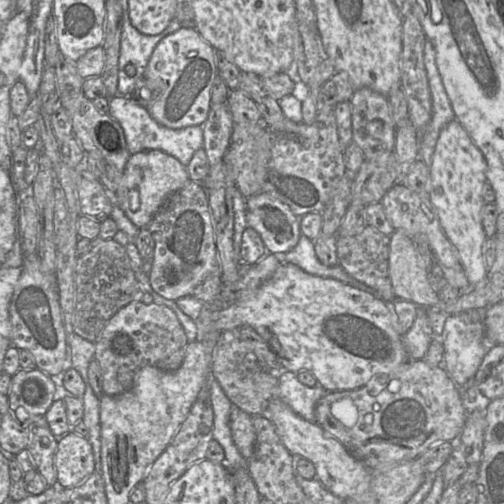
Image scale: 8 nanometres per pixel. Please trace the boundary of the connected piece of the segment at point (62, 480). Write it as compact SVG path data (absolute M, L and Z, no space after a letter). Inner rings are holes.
M73 431L61 436L54 455L56 478L63 488L70 488L94 472L93 451L88 439Z

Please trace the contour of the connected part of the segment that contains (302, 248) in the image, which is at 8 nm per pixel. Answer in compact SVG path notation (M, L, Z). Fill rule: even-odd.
M300 234L299 241L294 249L287 253L272 255L275 255L281 263L294 264L308 274L324 278L334 278L352 287L378 296L376 291L353 279L339 264L333 267L323 265L315 254L314 242L303 234Z

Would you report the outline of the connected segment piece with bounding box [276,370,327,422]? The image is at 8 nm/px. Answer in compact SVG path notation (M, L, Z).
M285 370L278 377L276 396L309 422L315 422L315 405L326 393L320 385L309 387L302 384L295 372Z

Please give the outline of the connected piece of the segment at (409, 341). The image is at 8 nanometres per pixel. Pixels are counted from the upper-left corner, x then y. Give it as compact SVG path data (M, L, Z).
M418 307L415 321L402 336L402 342L409 359L423 360L433 338L432 329L428 322L427 308Z

